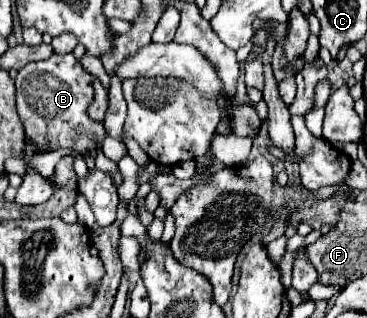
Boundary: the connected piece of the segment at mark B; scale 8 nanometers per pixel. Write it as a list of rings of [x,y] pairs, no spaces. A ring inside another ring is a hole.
[[[54,54],[48,60],[42,62],[30,62],[26,64],[18,76],[16,76],[16,94],[18,94],[18,116],[20,122],[24,126],[24,134],[26,140],[30,144],[36,146],[38,152],[44,152],[44,148],[48,152],[58,150],[58,148],[66,148],[72,154],[82,154],[84,150],[90,150],[94,154],[94,146],[100,146],[104,140],[104,126],[98,122],[92,122],[86,114],[88,104],[92,102],[94,96],[94,76],[90,72],[86,72],[80,64],[78,58],[74,58],[74,54]]]

